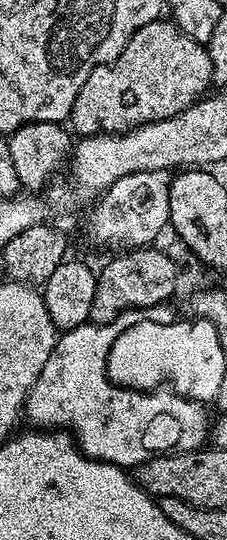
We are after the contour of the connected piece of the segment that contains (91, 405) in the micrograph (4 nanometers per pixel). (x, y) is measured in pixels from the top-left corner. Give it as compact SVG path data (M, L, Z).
M121 312L112 322L107 322L105 326L97 326L95 324L85 324L74 328L73 330L63 331L57 337L56 347L54 352L50 356L50 360L46 360L46 364L42 368L42 372L38 376L38 380L30 388L30 392L26 396L22 407L23 417L28 417L33 427L36 428L59 428L65 432L70 432L72 437L75 438L77 447L88 458L96 458L99 462L113 462L114 465L121 468L135 468L140 465L141 462L145 462L146 459L151 458L157 454L166 454L175 451L179 448L181 451L186 450L199 450L209 441L210 438L210 417L203 405L198 401L193 401L189 397L177 393L172 388L157 388L153 390L133 390L128 389L125 386L117 386L115 382L112 382L108 377L107 360L108 353L111 350L111 346L115 342L115 338L130 325L134 325L137 322L137 315L132 312Z

